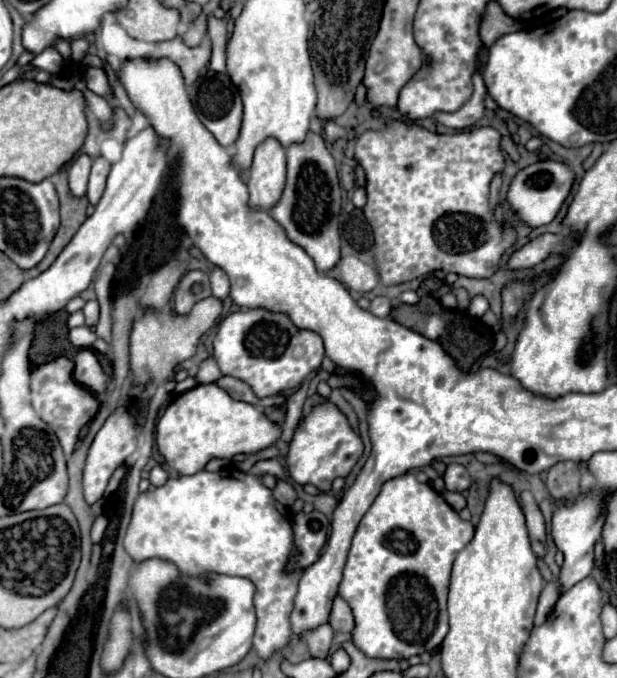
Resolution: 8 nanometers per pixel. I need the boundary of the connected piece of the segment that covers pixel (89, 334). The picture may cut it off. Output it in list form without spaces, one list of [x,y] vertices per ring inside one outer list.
[[[80,326],[80,328],[70,330],[70,342],[78,348],[90,348],[94,340],[96,340],[96,334],[88,326]]]

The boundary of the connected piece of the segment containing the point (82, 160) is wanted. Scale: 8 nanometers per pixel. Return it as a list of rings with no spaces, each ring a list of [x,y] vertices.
[[[78,154],[70,164],[68,164],[68,176],[70,176],[70,192],[80,198],[86,196],[88,188],[88,176],[90,176],[90,164],[92,160],[86,154]]]

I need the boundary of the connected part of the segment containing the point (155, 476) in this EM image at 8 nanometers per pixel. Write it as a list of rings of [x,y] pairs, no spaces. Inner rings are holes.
[[[154,466],[150,470],[150,482],[152,482],[152,486],[162,486],[166,480],[168,480],[168,470],[166,468]]]

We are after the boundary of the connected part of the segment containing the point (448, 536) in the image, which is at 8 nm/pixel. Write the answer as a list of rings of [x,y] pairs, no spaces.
[[[408,472],[384,482],[376,500],[358,524],[338,588],[338,594],[348,602],[354,614],[352,642],[360,648],[360,652],[364,652],[364,656],[376,660],[400,660],[432,652],[442,644],[448,634],[446,596],[450,570],[456,554],[472,540],[472,536],[472,522],[462,520],[442,494],[438,494],[430,484],[418,482],[414,474]]]

